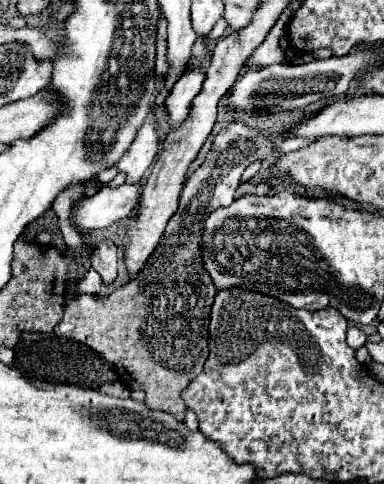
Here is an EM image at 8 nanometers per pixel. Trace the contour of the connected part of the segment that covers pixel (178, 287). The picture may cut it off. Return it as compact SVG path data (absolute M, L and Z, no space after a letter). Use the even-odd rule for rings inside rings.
M220 102L217 123L187 171L179 210L169 220L159 246L139 276L107 298L93 294L67 298L59 328L55 326L57 336L85 344L113 364L121 382L143 388L149 408L169 412L177 420L183 420L185 414L181 390L203 370L209 354L209 314L217 294L217 288L203 268L199 250L203 220L211 210L229 206L235 200L233 196L241 184L241 174L251 162L265 160L275 152L275 138L269 130L231 120L232 113ZM229 120L231 122L225 122L222 128L222 122Z

